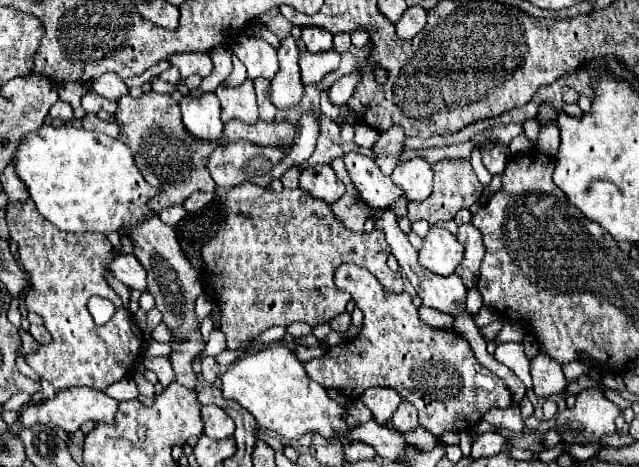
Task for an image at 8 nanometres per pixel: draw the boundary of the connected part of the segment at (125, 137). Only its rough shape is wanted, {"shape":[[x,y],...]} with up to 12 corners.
{"shape":[[169,94],[119,100],[119,140],[153,188],[153,210],[215,190]]}

